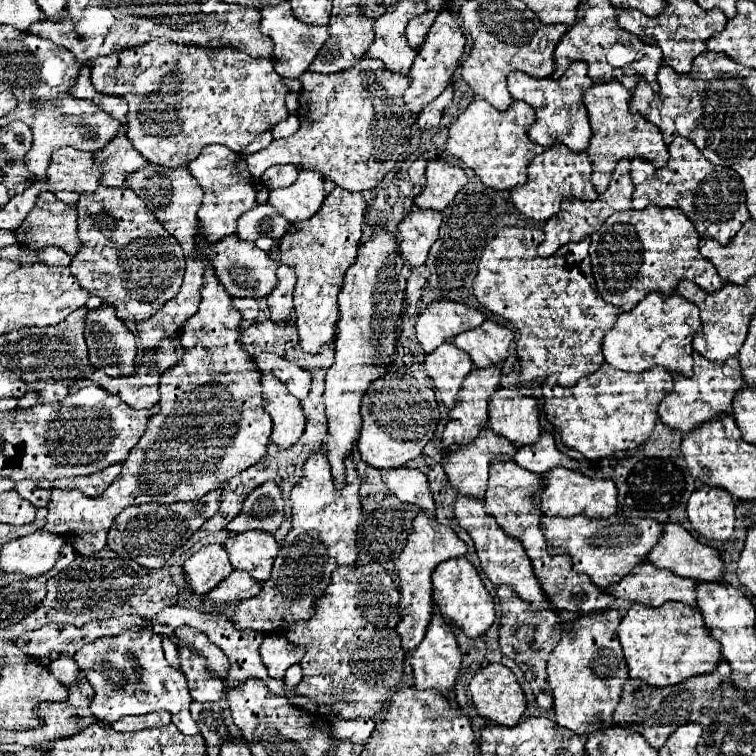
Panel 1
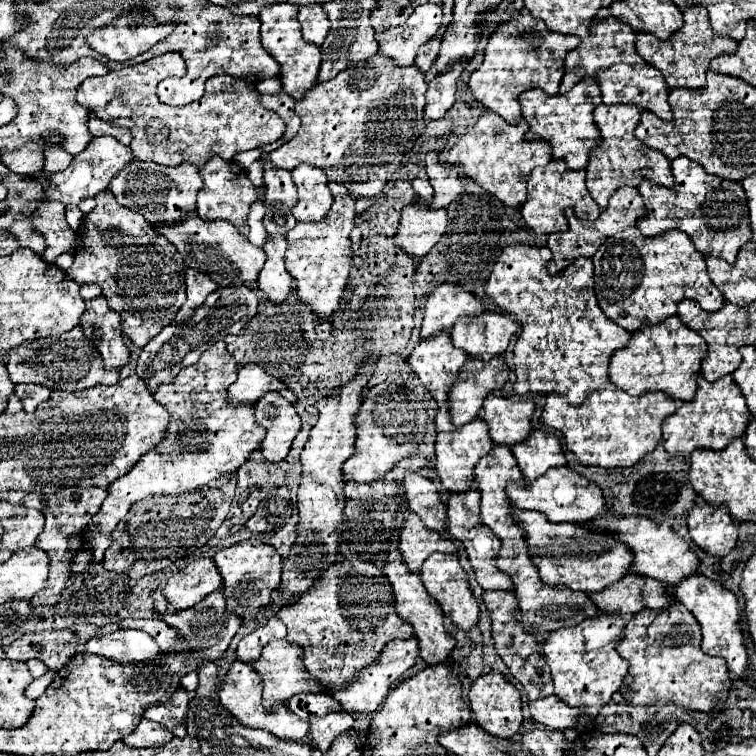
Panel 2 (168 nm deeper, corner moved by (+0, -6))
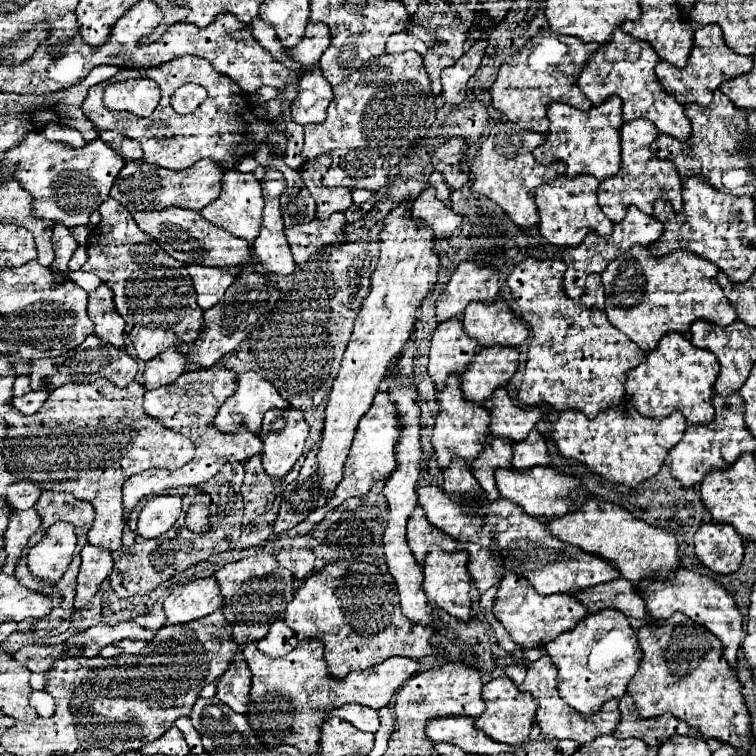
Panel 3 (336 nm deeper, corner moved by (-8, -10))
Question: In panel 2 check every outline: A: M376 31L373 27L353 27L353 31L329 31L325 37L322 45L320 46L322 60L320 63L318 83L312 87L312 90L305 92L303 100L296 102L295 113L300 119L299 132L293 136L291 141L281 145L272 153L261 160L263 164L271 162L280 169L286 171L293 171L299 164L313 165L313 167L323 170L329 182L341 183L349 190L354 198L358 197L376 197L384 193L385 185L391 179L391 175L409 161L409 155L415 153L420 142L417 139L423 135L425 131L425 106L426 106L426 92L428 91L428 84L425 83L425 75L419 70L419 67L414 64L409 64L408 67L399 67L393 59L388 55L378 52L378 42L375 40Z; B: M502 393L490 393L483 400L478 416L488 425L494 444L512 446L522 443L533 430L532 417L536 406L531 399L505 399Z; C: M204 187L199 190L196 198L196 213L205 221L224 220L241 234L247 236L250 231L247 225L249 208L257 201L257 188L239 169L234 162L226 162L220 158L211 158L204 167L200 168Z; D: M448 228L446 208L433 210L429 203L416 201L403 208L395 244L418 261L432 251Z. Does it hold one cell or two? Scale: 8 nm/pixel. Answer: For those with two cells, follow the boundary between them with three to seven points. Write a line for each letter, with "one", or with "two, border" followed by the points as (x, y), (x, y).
A: two, border (377, 52), (338, 72), (329, 80), (318, 82)
B: one
C: one
D: one

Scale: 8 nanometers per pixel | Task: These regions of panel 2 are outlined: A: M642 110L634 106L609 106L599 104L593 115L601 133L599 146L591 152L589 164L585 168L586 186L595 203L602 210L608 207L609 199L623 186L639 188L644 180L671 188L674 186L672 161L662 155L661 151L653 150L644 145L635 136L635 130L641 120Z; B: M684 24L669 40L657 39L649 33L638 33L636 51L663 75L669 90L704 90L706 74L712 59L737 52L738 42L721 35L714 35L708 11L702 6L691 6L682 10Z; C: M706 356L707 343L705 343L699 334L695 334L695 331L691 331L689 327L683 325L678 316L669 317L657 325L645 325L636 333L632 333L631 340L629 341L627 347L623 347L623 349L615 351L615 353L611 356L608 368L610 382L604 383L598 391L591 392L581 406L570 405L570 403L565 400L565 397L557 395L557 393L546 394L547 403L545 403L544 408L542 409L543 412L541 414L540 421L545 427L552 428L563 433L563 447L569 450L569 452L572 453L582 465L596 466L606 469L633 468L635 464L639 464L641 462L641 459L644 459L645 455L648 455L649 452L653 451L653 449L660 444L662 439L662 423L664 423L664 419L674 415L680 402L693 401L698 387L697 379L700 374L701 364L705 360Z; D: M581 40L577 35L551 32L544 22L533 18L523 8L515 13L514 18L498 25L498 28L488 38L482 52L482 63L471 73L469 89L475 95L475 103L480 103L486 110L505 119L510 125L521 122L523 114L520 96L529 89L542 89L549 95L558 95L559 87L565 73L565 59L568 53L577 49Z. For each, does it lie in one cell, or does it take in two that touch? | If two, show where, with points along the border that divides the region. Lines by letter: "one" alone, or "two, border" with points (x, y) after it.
A: one
B: one
C: two, border (610, 382), (632, 396), (644, 392), (661, 391), (678, 403)
D: one

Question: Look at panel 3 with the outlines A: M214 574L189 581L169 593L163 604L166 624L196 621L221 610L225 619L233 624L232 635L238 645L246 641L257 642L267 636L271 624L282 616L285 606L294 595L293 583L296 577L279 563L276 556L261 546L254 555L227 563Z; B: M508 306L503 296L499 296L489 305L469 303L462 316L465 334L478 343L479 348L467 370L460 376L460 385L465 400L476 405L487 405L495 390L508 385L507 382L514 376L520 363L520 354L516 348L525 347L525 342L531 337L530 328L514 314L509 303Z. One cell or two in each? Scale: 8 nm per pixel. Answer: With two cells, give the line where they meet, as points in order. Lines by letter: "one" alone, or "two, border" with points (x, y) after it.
A: two, border (214, 576), (221, 595), (221, 609)
B: two, border (479, 347), (502, 345), (515, 348)

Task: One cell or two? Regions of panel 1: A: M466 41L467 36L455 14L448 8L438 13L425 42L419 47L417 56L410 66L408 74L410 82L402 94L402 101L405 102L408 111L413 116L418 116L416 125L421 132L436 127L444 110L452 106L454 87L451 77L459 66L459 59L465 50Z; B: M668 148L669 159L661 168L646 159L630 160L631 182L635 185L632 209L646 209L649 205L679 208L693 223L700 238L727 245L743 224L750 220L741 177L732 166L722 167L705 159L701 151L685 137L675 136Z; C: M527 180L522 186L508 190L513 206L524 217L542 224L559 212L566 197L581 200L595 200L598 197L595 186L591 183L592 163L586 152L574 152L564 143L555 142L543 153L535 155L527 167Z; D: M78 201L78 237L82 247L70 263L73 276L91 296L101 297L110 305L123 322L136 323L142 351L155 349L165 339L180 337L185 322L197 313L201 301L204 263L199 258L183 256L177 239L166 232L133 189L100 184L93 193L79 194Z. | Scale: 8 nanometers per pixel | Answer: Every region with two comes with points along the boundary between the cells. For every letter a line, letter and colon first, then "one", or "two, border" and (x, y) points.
A: two, border (452, 85), (448, 85), (433, 98), (418, 115)
B: one
C: one
D: two, border (186, 258), (183, 278), (178, 291), (153, 314), (136, 323)

